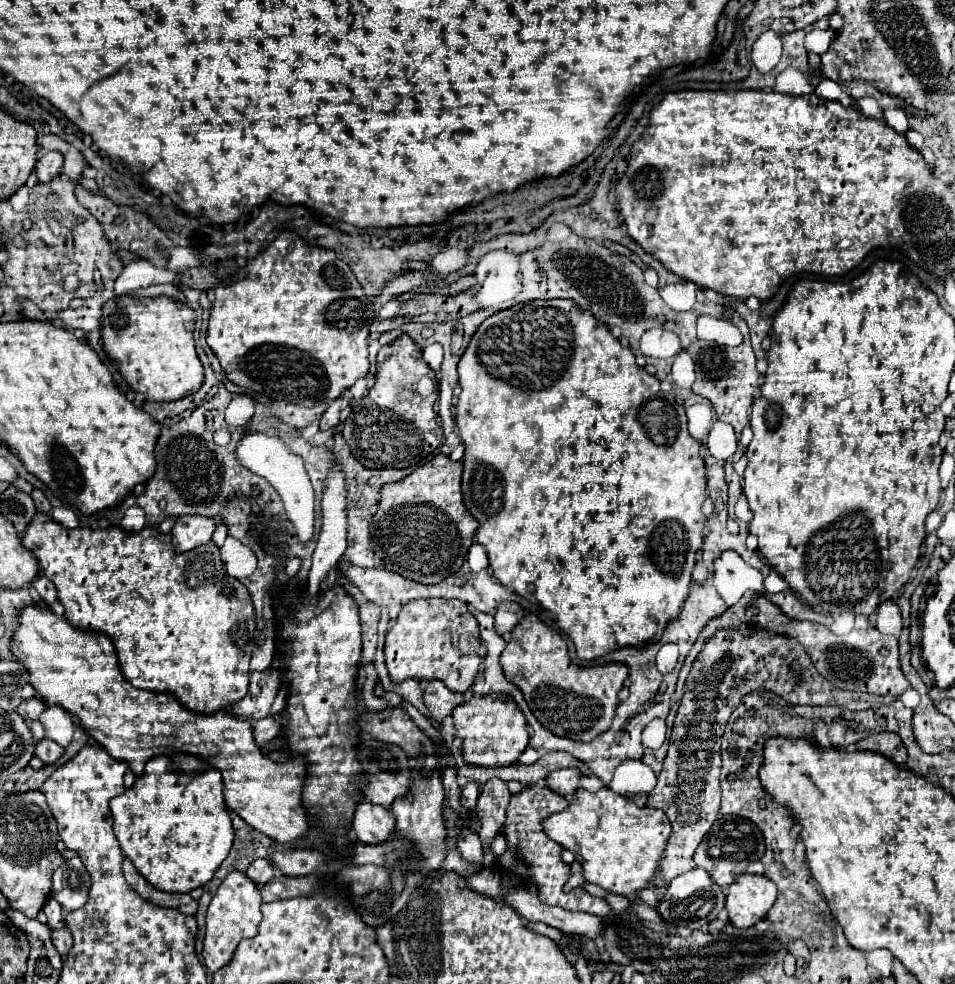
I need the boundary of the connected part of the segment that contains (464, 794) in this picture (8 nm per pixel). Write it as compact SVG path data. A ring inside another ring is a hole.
M468 781L466 785L462 785L460 803L462 803L466 809L474 809L476 799L478 799L478 783L476 783L476 781Z

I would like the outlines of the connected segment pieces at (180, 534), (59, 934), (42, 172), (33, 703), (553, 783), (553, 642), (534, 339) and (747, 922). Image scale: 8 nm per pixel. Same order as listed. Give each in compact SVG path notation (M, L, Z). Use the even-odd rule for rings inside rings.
M182 515L172 527L174 551L190 551L212 539L216 523L204 515Z
M60 929L60 931L54 931L52 933L52 943L56 947L56 951L64 957L68 955L70 947L72 947L72 933L68 929Z
M50 151L36 163L36 177L40 183L52 181L56 175L60 175L60 171L62 171L62 153L60 151Z
M26 699L26 701L22 701L20 703L20 707L16 709L24 719L28 719L28 721L32 721L32 719L38 719L42 713L44 713L44 709L46 709L46 705L44 705L44 701L42 699Z
M572 767L560 769L560 771L550 773L548 787L552 791L558 791L564 797L572 797L572 795L576 795L576 791L580 787L580 777L582 777L580 769L572 769Z
M526 615L512 629L512 639L500 655L500 665L504 675L522 689L530 711L542 725L556 735L578 741L590 741L610 727L618 709L618 693L630 671L622 663L592 667L572 663L560 633L544 625L536 615Z
M536 299L490 315L466 347L458 363L458 377L462 393L456 403L456 427L466 447L462 459L462 495L466 509L480 523L476 541L486 547L494 577L524 599L538 601L552 611L558 619L558 627L574 641L578 659L592 661L618 647L640 647L658 639L666 623L678 615L688 597L692 567L696 563L696 551L702 547L702 529L706 521L702 513L706 501L704 459L700 459L700 441L688 433L684 407L662 391L660 379L636 365L630 347L622 347L602 321L570 299Z
M742 873L728 887L726 909L734 927L752 927L766 917L776 901L776 885L764 875Z

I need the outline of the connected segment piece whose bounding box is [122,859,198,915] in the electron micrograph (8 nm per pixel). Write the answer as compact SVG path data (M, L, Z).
M122 859L122 871L124 871L128 885L134 887L134 891L138 891L138 895L142 895L146 901L160 905L160 907L174 907L186 915L196 913L198 901L194 901L188 893L166 893L166 891L152 887L150 883L146 883L146 879L142 879L142 875L138 875L138 871L130 863L130 859Z

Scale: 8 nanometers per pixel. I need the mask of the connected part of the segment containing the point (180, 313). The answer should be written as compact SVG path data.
M120 295L110 299L102 307L102 345L116 369L122 373L126 383L134 389L144 393L148 401L176 401L190 393L196 393L204 381L204 367L198 359L194 347L194 311L172 297L146 297L134 299L130 295Z

